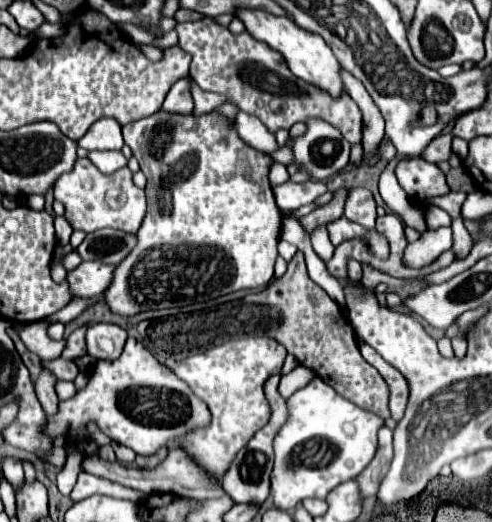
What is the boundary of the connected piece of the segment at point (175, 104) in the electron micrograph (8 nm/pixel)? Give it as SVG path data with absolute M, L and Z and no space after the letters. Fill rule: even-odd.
M190 78L178 80L170 88L170 92L168 92L166 100L164 100L162 110L178 112L178 114L190 114L194 110L194 102L192 102L192 94L190 94L190 84L192 84Z

